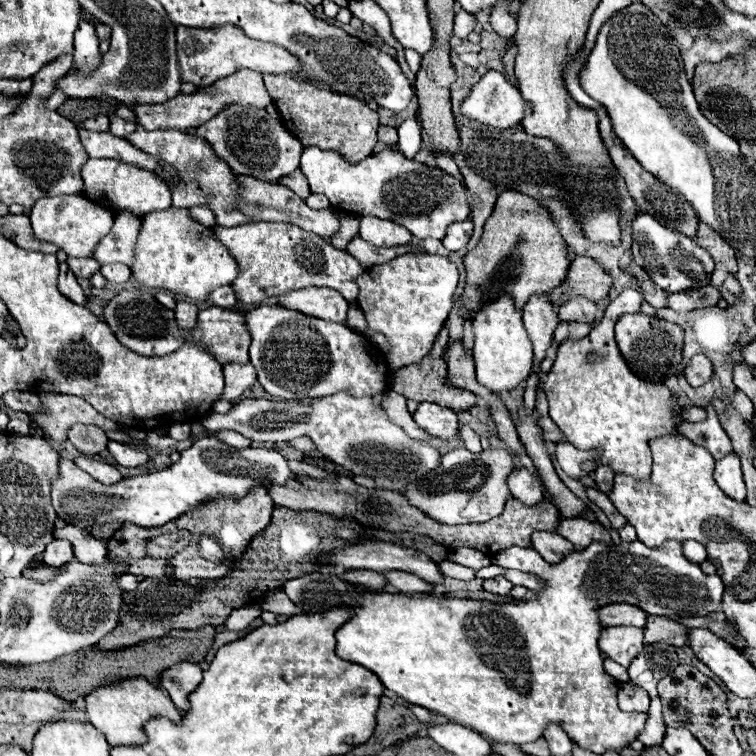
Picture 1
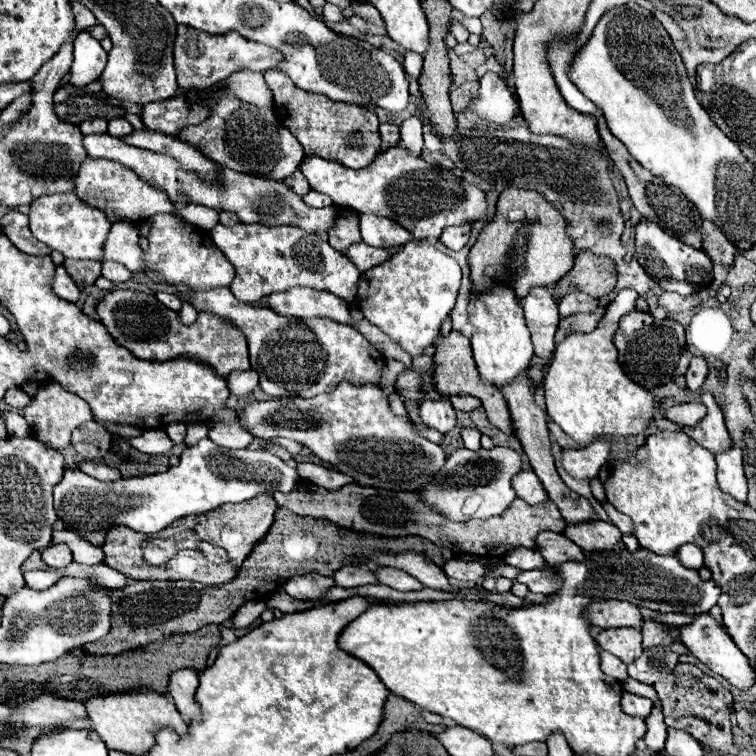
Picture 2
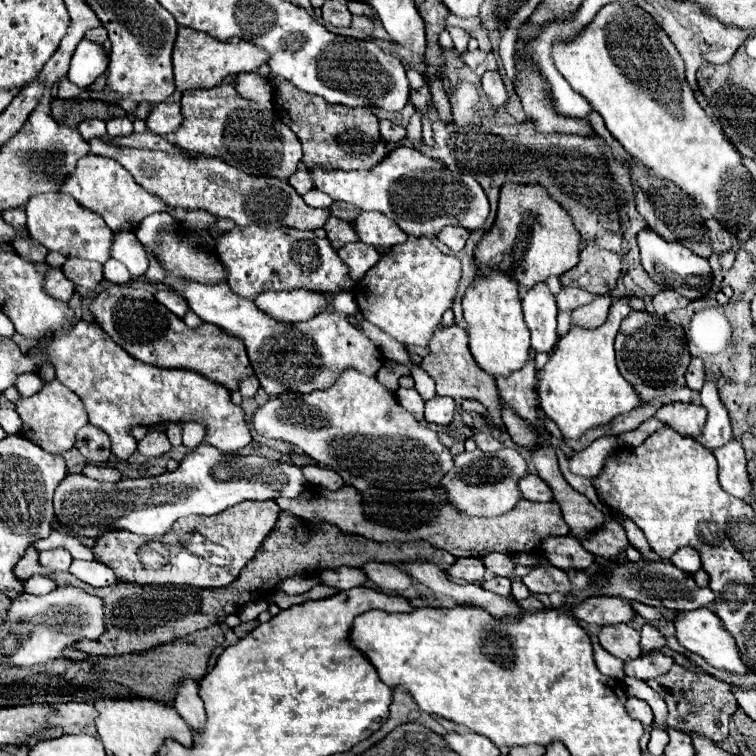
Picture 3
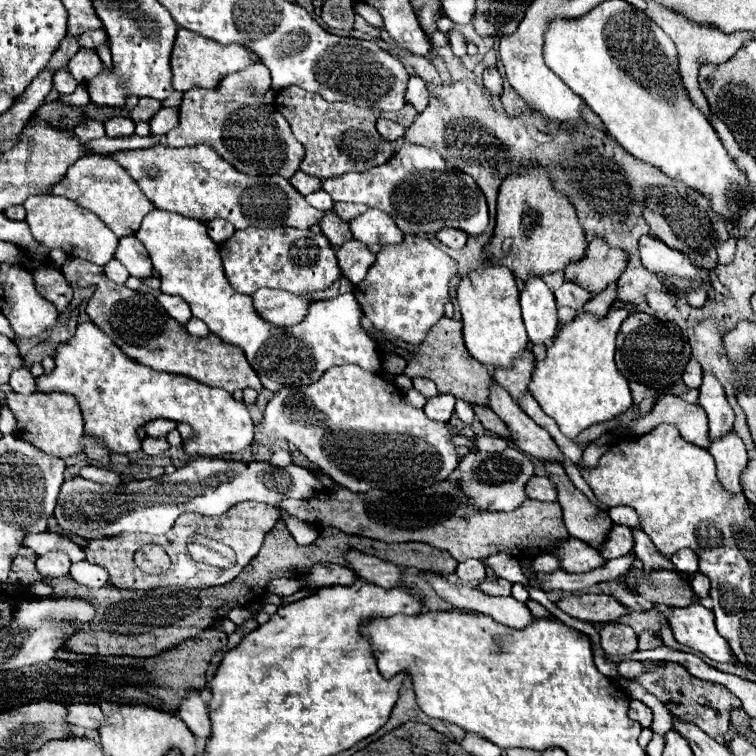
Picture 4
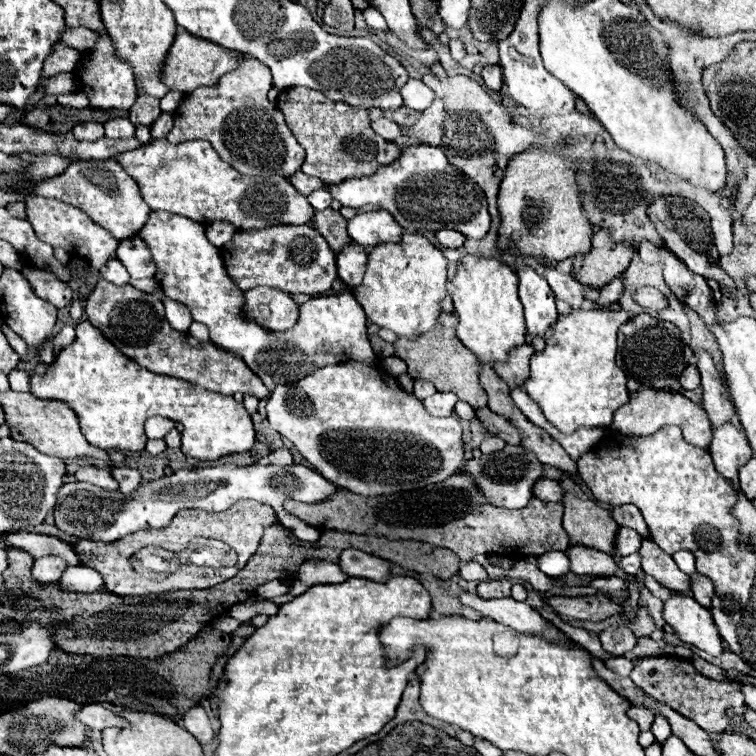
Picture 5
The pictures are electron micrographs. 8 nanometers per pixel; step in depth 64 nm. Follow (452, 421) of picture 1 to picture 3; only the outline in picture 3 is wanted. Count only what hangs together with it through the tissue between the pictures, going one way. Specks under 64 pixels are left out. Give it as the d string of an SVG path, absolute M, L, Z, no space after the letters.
M436 396L432 400L426 400L426 410L424 410L424 418L430 424L442 424L448 426L454 418L454 410L456 410L456 402L450 396Z

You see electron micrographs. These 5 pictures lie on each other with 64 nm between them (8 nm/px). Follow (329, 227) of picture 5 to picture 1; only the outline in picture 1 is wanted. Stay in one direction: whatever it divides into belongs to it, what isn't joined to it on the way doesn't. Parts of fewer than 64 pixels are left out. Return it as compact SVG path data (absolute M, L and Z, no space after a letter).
M356 214L352 218L340 218L340 230L336 232L336 236L330 238L332 246L344 250L348 246L348 242L360 234L358 224L360 224L360 218Z

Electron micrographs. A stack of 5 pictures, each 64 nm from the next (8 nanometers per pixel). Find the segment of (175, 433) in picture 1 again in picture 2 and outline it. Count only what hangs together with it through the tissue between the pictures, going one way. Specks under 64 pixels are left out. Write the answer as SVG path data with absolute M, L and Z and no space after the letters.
M172 422L166 426L166 434L170 436L170 440L174 444L182 444L184 442L184 436L186 436L186 424L182 422Z

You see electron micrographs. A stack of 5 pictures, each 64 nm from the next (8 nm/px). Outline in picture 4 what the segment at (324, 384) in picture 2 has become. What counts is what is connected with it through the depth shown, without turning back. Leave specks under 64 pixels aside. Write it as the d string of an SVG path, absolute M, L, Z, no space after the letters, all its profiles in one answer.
M152 210L144 218L140 232L136 232L136 238L150 252L150 260L154 270L160 272L160 280L164 278L160 290L186 300L192 316L206 322L212 334L226 344L242 348L246 360L258 372L266 390L278 392L284 386L310 384L328 368L342 364L358 364L372 372L380 370L380 350L360 324L362 308L352 292L312 302L308 306L306 320L292 328L276 328L254 312L250 296L240 294L230 286L224 276L220 250L210 240L202 222L174 212Z

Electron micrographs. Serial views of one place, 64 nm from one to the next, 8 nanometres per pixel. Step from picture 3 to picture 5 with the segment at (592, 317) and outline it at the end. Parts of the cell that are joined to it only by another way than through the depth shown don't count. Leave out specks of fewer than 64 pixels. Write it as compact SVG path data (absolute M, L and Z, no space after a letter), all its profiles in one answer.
M614 278L610 284L606 284L602 290L600 290L600 298L596 300L598 306L606 306L606 304L612 304L612 302L618 302L620 296L624 294L624 278Z

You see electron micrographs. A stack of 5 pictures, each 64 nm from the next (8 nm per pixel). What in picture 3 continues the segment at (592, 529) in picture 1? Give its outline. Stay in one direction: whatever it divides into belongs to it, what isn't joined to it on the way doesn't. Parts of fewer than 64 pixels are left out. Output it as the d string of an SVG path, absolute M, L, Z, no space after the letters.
M608 520L598 532L580 540L584 548L602 558L614 558L620 552L628 550L628 536L616 520Z

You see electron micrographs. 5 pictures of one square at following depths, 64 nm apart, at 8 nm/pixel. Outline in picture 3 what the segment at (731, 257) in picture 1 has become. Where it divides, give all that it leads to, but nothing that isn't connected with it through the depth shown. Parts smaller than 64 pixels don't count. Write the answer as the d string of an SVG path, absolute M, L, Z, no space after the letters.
M710 218L708 220L708 228L710 228L710 240L712 240L714 254L722 254L722 252L732 248L732 238L730 238L728 230L718 220Z

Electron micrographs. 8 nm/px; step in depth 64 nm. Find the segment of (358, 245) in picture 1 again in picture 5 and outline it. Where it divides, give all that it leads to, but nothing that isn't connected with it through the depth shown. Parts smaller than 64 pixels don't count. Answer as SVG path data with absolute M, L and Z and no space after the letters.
M352 244L352 246L344 248L336 256L336 266L338 266L338 278L348 288L360 286L362 276L364 276L364 268L366 268L366 252L364 252L364 248L360 248L358 244Z

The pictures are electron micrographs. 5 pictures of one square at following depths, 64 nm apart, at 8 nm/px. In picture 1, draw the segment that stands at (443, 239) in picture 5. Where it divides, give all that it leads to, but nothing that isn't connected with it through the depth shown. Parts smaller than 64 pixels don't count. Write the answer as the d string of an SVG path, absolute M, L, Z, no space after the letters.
M470 220L450 224L450 228L446 230L446 236L444 236L442 244L444 244L450 252L456 252L456 250L460 250L460 248L464 248L464 246L468 244L470 234L472 234L472 222L470 222Z

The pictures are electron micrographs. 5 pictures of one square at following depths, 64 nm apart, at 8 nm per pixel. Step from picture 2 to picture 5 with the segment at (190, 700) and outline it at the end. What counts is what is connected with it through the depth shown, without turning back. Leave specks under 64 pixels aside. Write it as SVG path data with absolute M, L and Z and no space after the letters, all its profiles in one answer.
M194 706L190 712L186 712L182 724L184 724L184 728L186 728L200 744L210 744L210 742L212 742L214 730L212 730L210 718L206 716L206 712L204 712L202 706Z

